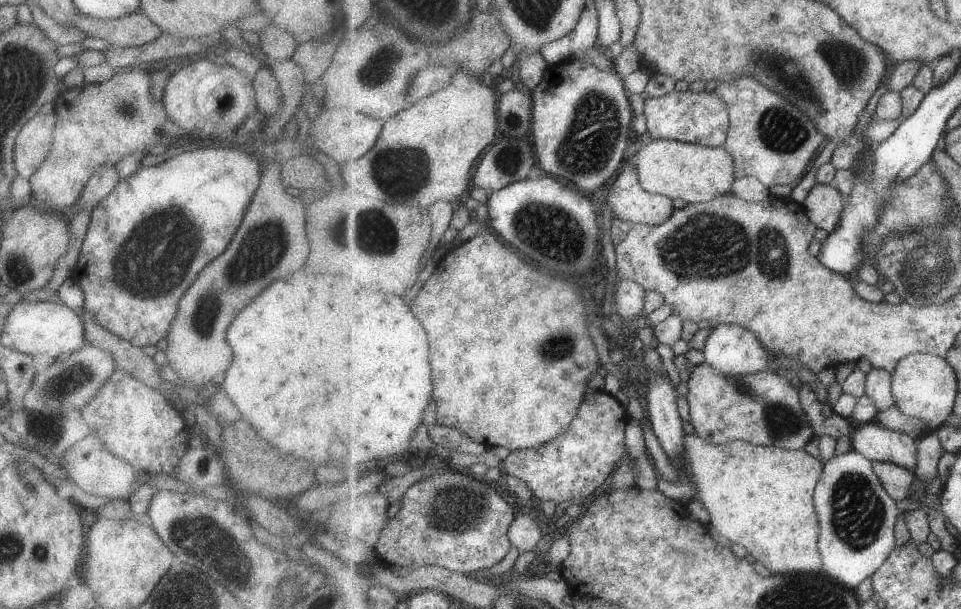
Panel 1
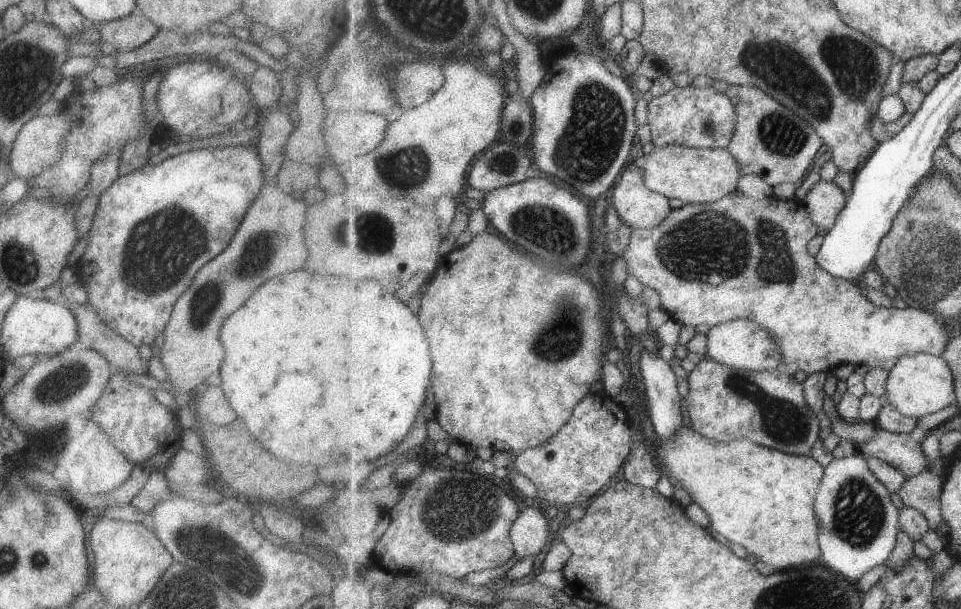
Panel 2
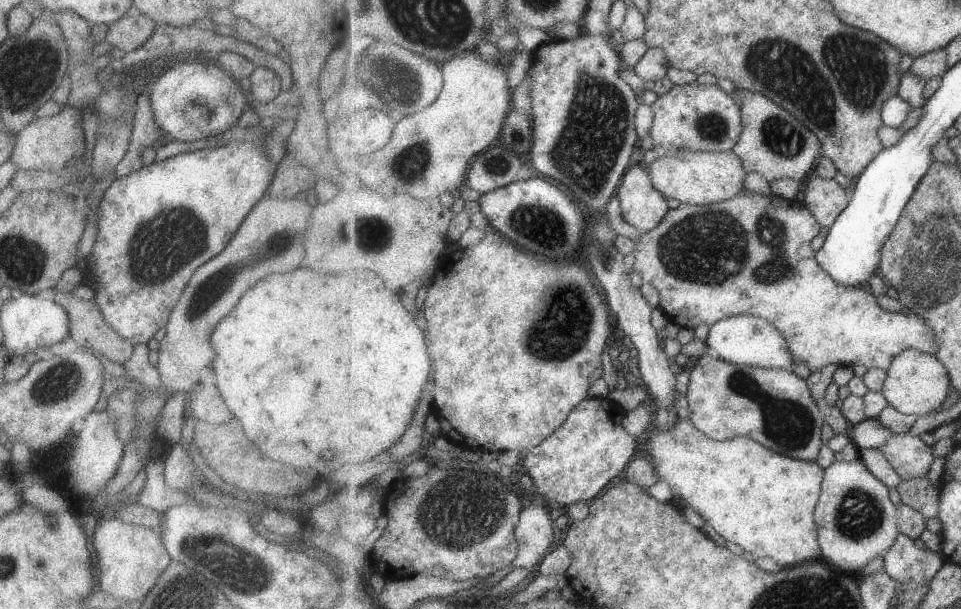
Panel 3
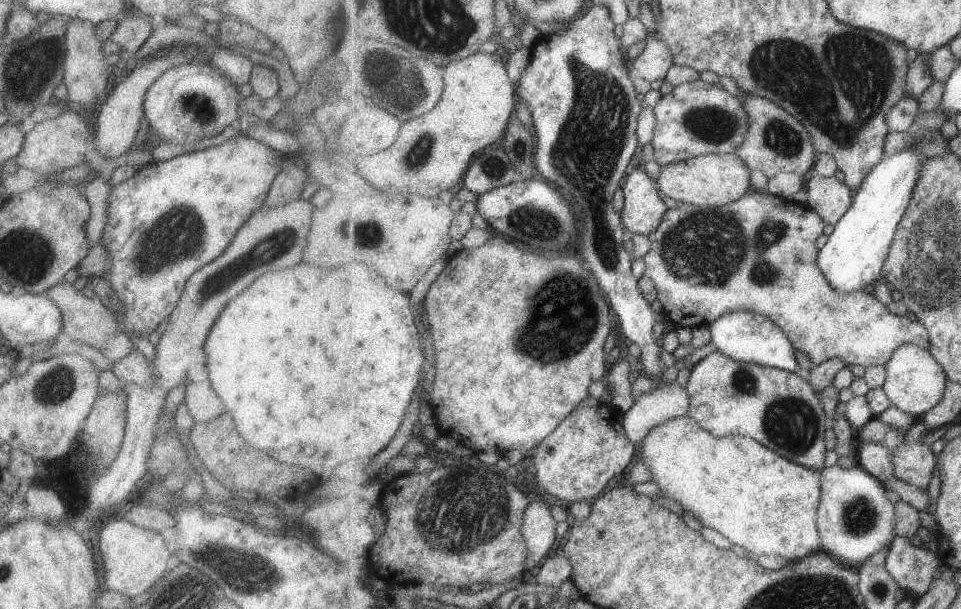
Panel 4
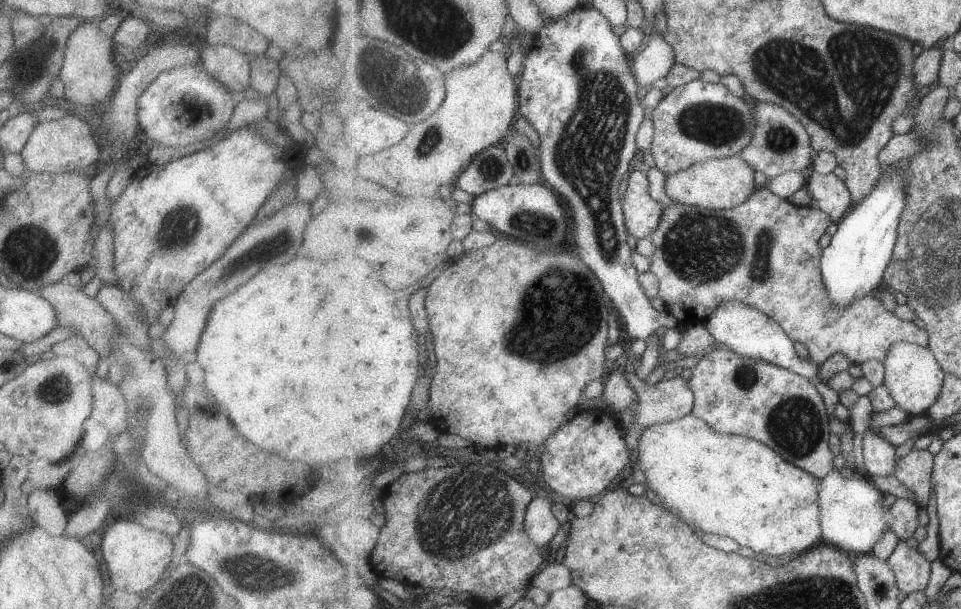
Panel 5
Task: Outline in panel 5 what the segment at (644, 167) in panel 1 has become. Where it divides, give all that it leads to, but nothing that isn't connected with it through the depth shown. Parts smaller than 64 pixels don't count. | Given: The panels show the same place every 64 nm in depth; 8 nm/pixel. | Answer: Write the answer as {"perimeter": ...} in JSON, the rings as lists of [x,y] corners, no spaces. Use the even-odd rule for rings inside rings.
{"perimeter":[[[741,156],[712,158],[693,164],[687,170],[667,176],[666,191],[676,202],[710,209],[734,209],[746,203],[758,190],[756,170]]]}

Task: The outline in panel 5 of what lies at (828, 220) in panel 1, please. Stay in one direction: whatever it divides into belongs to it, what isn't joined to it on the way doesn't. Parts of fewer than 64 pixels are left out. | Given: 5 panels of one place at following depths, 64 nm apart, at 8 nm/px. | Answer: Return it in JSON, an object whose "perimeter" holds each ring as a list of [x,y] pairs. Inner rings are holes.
{"perimeter":[[[814,172],[808,183],[813,202],[811,207],[826,212],[832,222],[840,224],[840,220],[855,205],[851,189],[836,174],[822,175]]]}

